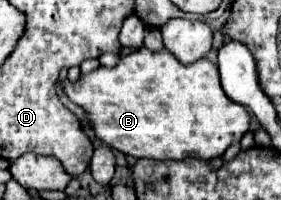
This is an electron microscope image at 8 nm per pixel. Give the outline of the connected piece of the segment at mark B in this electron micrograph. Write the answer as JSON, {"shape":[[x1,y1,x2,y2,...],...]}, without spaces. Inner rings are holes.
{"shape":[[146,46,124,54,116,66,100,66,90,74,80,74,76,82,64,78,68,98,80,106,98,140,110,148,152,160,182,160,186,156,212,160,226,152,230,144,240,142,242,134,250,128,250,116,244,106,232,102,218,80,218,68,208,58,200,58,188,66,180,64,166,48,152,52]]}

